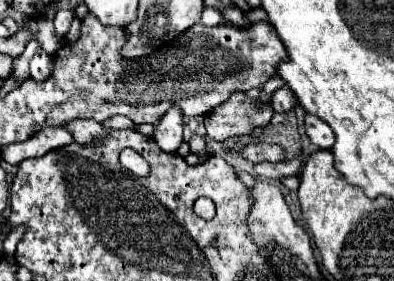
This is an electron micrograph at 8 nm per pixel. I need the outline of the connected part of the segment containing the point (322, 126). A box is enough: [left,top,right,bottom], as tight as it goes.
[305,114,335,148]

